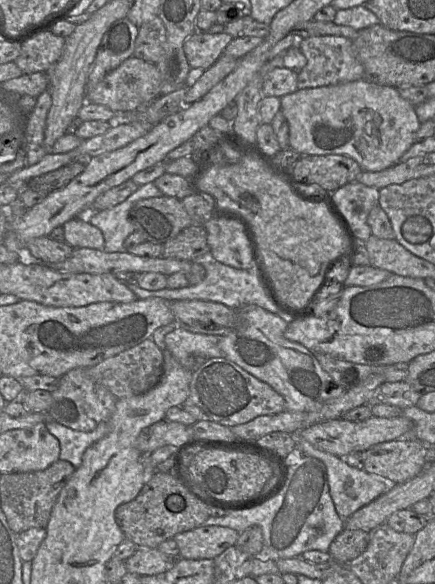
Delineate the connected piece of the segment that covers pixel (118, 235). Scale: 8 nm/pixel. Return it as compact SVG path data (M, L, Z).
M154 182L139 186L122 203L102 211L93 211L86 215L88 222L99 228L104 237L105 252L126 252L124 241L135 231L135 228L129 220L129 212L132 206L141 199L160 197L162 192L157 188Z

